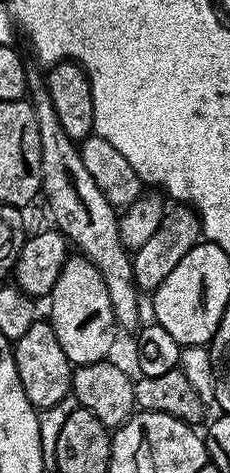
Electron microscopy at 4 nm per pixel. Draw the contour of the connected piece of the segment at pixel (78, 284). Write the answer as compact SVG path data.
M77 253L65 262L59 273L59 281L55 281L55 289L47 297L48 303L48 322L52 323L55 337L59 337L59 345L63 345L63 353L67 353L70 363L82 367L110 358L109 350L119 336L119 328L113 322L107 285L103 285L99 269L95 269L89 259Z

